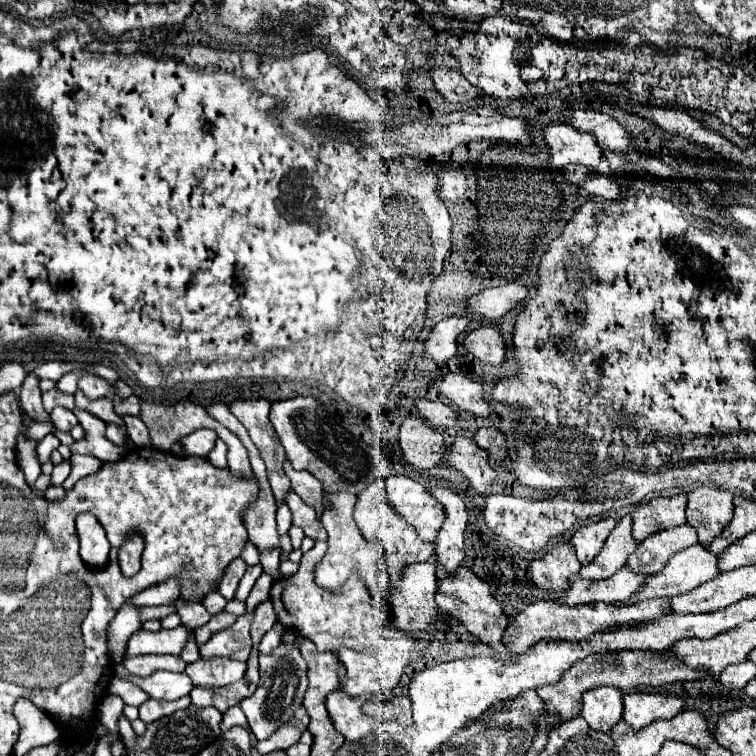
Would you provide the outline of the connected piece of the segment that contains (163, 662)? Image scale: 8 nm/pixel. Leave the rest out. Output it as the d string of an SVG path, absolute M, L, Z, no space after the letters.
M145 654L145 656L135 656L135 658L127 658L123 660L123 666L141 678L147 678L149 674L157 672L157 670L169 670L169 672L183 672L185 670L185 660L179 656L171 656L171 654Z

